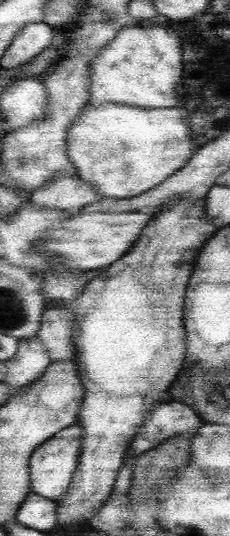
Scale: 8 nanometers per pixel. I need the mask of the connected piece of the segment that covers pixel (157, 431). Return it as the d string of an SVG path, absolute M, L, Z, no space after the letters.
M181 402L173 404L157 404L149 418L145 420L145 426L139 428L139 432L133 438L133 444L129 448L131 456L141 456L143 452L149 452L157 446L161 446L169 438L177 438L183 434L193 434L203 426L197 412L191 406L185 406Z

